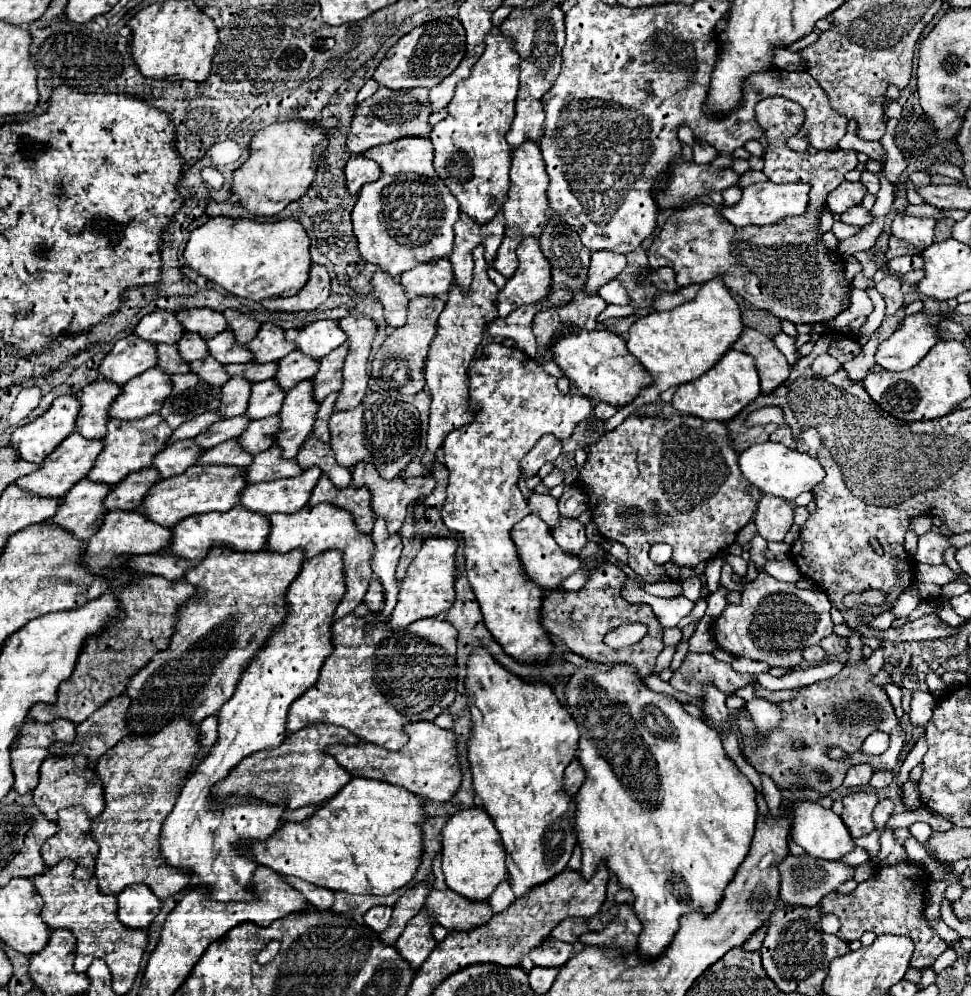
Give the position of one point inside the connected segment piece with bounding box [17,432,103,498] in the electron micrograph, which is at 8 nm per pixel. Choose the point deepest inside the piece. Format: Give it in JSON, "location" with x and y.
{"location":[72,461]}

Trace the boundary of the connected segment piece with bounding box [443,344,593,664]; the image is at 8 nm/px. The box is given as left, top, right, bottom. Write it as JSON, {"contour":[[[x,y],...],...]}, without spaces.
{"contour":[[[487,344],[487,346],[483,348],[483,352],[479,354],[479,358],[473,362],[473,366],[471,366],[471,370],[469,370],[469,386],[471,386],[471,398],[469,398],[469,402],[471,402],[473,406],[479,404],[481,410],[479,410],[479,414],[475,416],[475,420],[473,420],[471,424],[467,424],[467,426],[463,426],[463,428],[457,428],[457,430],[449,432],[447,438],[445,438],[445,442],[443,442],[443,452],[445,452],[445,460],[447,460],[447,470],[449,470],[449,486],[447,486],[447,500],[445,500],[445,506],[443,506],[443,522],[445,522],[445,526],[447,526],[449,530],[461,534],[463,540],[465,540],[467,578],[469,578],[469,584],[471,584],[475,596],[477,596],[477,602],[481,604],[483,620],[485,620],[485,626],[487,626],[487,630],[491,632],[491,636],[501,644],[501,648],[503,648],[507,654],[511,654],[513,660],[517,660],[517,662],[521,662],[521,664],[545,664],[545,662],[549,662],[549,658],[551,658],[551,654],[553,654],[553,642],[551,642],[549,634],[545,632],[545,628],[543,628],[543,624],[541,624],[541,602],[543,602],[543,598],[545,598],[545,592],[549,594],[549,592],[553,592],[553,590],[545,590],[543,586],[537,586],[535,582],[529,580],[529,576],[525,574],[525,570],[523,570],[523,566],[521,566],[521,558],[519,558],[519,554],[517,554],[517,550],[515,550],[515,544],[513,544],[513,540],[511,540],[511,530],[513,530],[513,526],[515,526],[523,516],[527,516],[527,504],[525,504],[525,500],[523,500],[523,496],[521,496],[521,490],[519,490],[519,486],[517,486],[517,482],[519,482],[519,460],[521,460],[521,458],[537,444],[537,440],[539,440],[541,436],[545,436],[545,434],[553,434],[555,438],[569,438],[569,436],[573,434],[573,428],[575,428],[579,422],[587,420],[587,418],[593,414],[593,402],[591,402],[589,398],[579,396],[579,394],[561,394],[561,392],[557,390],[557,386],[555,386],[555,378],[549,376],[541,366],[537,366],[537,362],[533,362],[533,358],[525,356],[519,348],[505,348],[505,346],[501,346],[501,344]]]}

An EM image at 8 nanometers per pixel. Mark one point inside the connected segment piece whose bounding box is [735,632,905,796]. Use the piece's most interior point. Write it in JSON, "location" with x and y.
{"location":[842,711]}

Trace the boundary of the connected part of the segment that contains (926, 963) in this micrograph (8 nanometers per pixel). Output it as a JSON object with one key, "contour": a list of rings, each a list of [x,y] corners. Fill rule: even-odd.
{"contour":[[[899,862],[887,868],[879,868],[869,880],[857,884],[851,898],[845,894],[827,894],[819,902],[821,914],[835,914],[841,920],[841,928],[837,932],[837,938],[845,942],[859,940],[863,932],[873,932],[877,936],[881,934],[901,934],[915,942],[911,968],[923,972],[927,968],[933,968],[933,962],[949,948],[939,934],[929,926],[929,922],[923,918],[925,910],[925,888],[927,888],[929,876],[921,866],[915,866],[911,862]]]}

